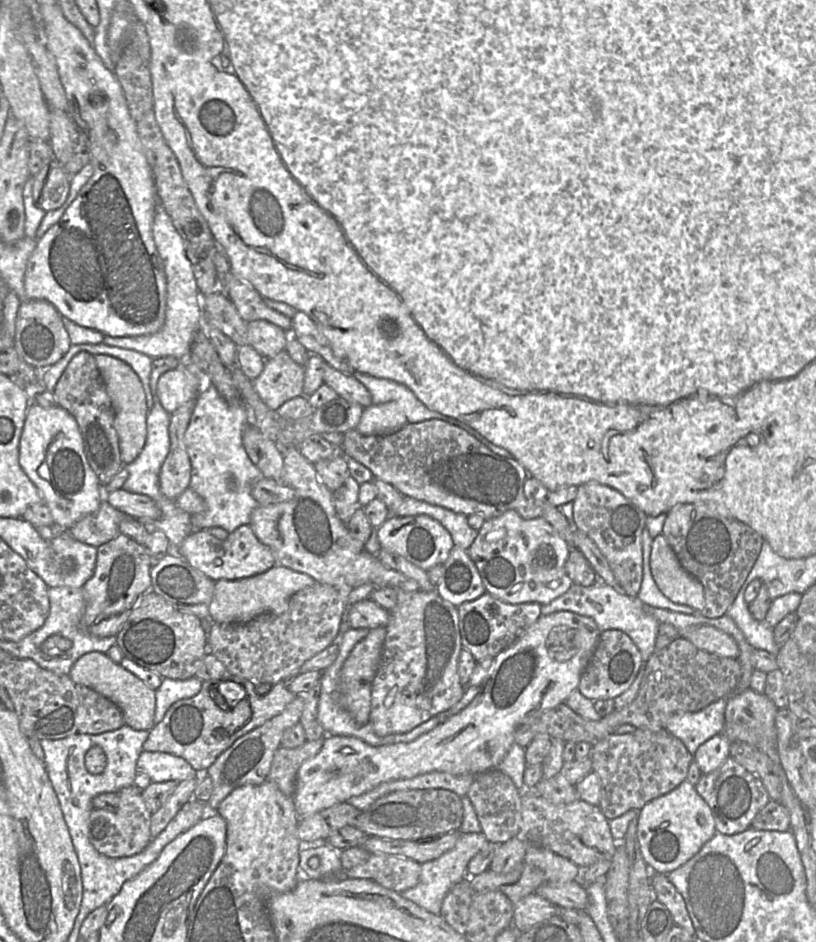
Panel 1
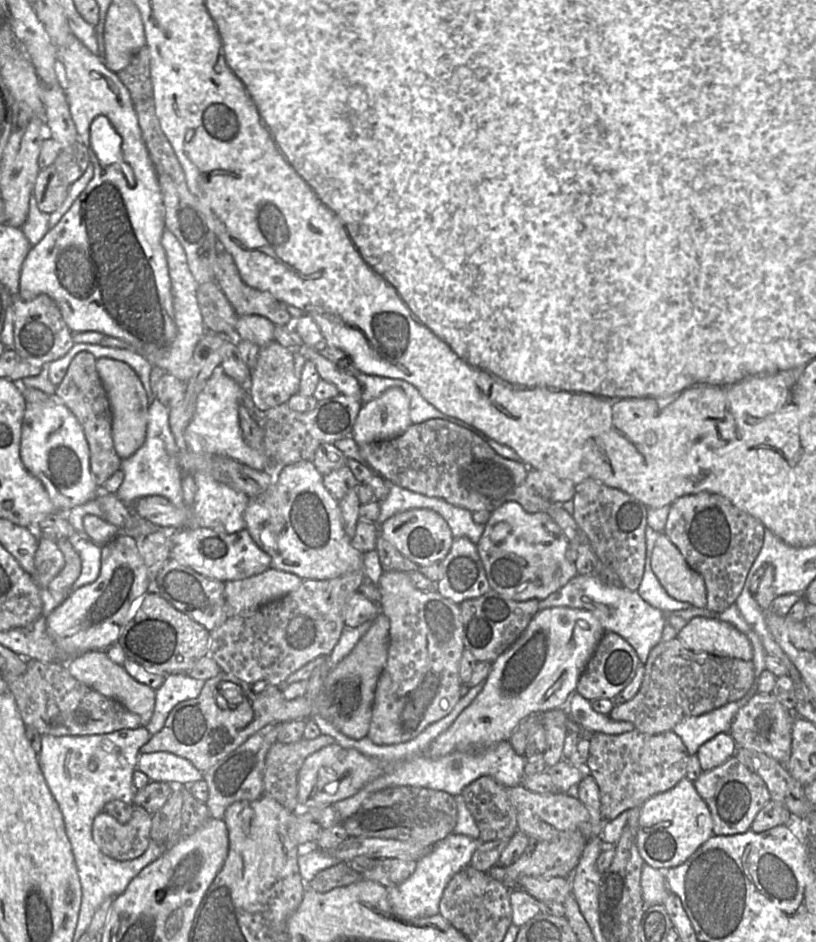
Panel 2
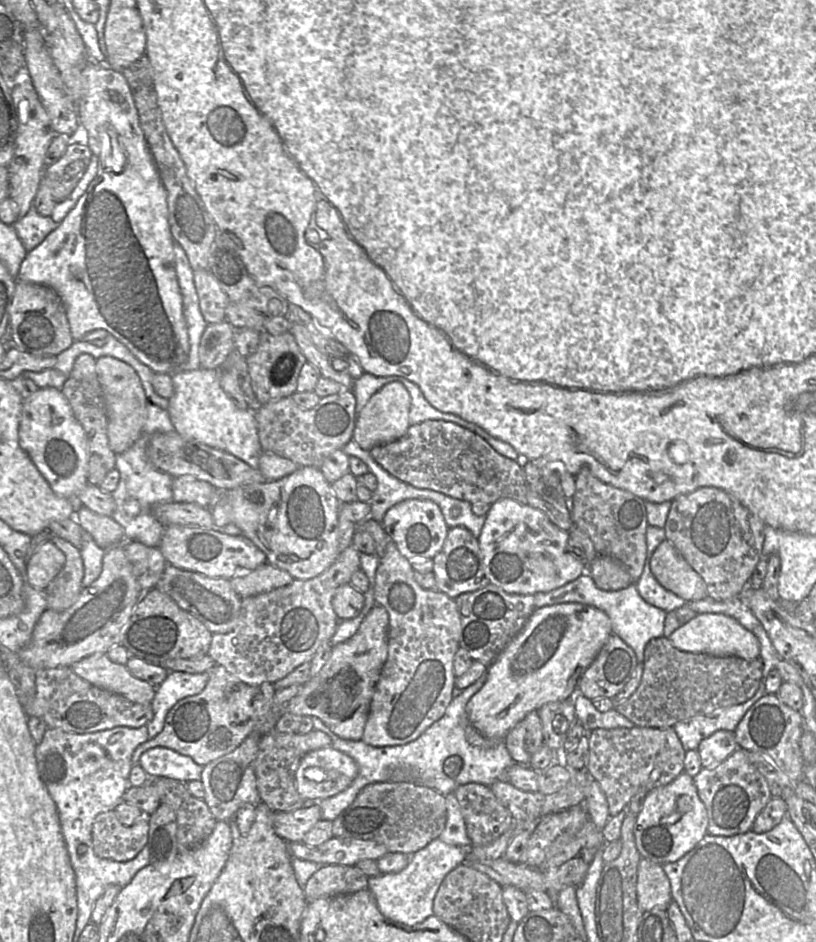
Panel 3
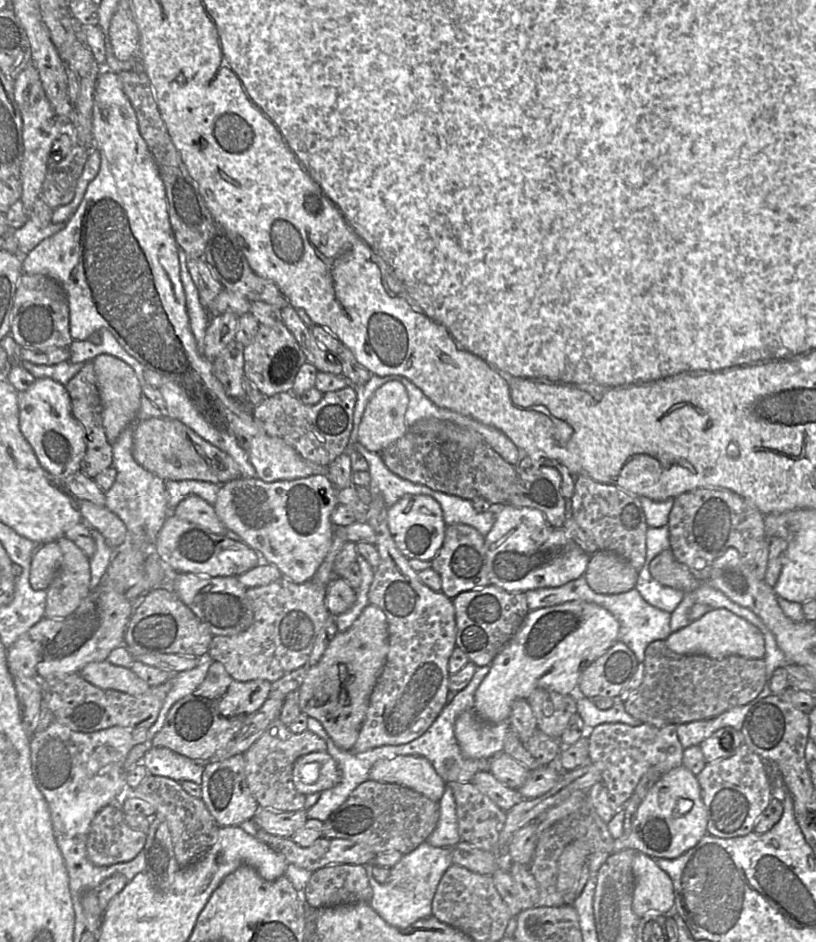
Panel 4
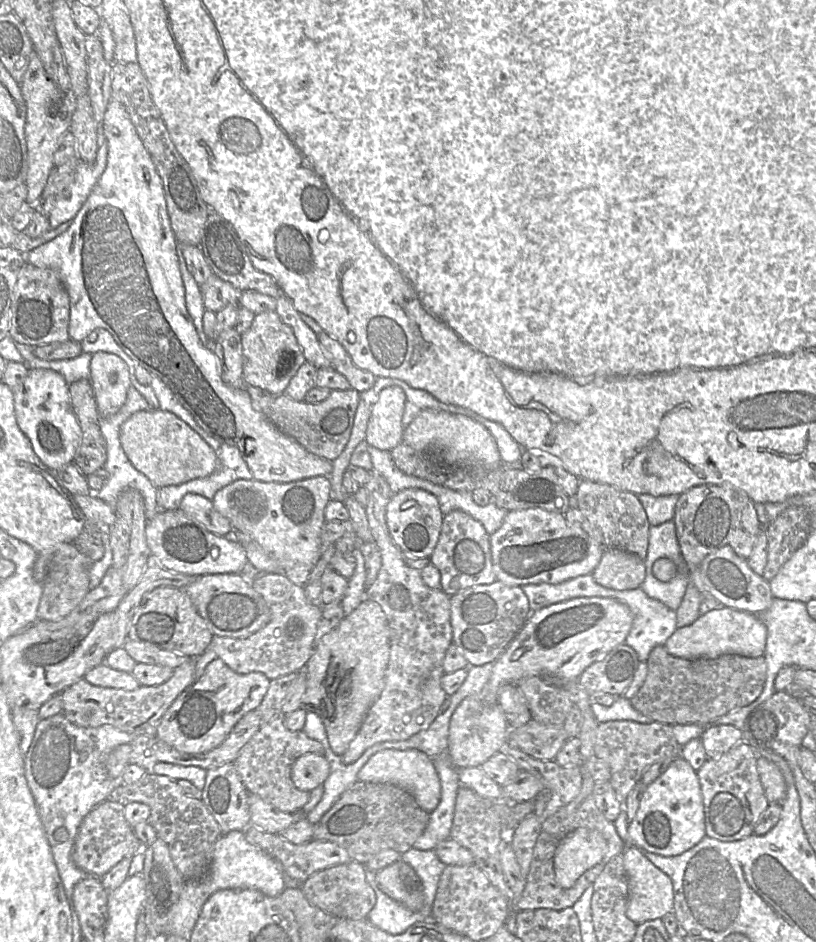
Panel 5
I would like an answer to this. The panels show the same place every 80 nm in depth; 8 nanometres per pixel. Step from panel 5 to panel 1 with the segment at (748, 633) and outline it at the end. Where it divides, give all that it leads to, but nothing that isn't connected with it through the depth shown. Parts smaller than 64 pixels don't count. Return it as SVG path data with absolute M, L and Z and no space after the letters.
M701 625L691 628L685 635L697 649L724 658L738 659L740 650L734 639L727 633L709 626Z

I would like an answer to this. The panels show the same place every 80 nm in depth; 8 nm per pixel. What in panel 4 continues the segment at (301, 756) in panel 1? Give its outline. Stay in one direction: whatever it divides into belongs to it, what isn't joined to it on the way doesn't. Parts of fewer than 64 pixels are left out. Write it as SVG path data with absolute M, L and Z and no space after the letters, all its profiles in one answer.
M279 718L273 720L263 734L243 753L246 781L260 808L285 812L304 809L306 796L299 793L293 784L294 764L303 755L326 750L326 742L315 733L306 730L295 734Z

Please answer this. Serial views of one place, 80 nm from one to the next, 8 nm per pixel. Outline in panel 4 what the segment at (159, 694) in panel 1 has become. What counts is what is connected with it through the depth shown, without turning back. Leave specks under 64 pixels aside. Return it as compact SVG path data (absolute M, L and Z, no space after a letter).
M208 655L201 658L202 661L195 668L171 675L172 687L156 721L148 728L148 740L151 740L161 730L170 708L181 698L193 693L205 679L208 668L213 661Z

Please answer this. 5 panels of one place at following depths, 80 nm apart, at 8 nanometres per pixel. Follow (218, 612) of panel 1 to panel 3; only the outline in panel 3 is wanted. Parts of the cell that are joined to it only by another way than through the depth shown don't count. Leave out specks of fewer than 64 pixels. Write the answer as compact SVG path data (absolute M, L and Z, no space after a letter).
M266 562L251 572L230 579L230 584L243 599L286 586L293 580L287 571Z

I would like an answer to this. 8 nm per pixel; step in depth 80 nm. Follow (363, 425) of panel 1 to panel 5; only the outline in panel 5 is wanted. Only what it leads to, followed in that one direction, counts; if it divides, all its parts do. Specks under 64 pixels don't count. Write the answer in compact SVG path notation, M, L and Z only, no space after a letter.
M399 386L384 388L374 404L369 418L365 441L380 450L391 451L403 442L402 418L406 394Z

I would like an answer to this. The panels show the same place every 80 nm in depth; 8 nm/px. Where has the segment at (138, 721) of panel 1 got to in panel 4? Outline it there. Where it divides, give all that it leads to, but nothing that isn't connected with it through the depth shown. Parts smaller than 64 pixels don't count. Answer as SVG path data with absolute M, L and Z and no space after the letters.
M107 659L86 664L79 674L101 689L117 690L133 696L144 694L150 689L130 668L113 665Z

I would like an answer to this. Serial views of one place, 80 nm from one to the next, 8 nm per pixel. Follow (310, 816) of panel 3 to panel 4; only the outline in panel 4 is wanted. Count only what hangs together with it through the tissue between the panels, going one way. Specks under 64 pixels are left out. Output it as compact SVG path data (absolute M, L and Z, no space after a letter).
M259 808L252 818L253 824L271 835L291 838L307 822L307 810L285 812Z

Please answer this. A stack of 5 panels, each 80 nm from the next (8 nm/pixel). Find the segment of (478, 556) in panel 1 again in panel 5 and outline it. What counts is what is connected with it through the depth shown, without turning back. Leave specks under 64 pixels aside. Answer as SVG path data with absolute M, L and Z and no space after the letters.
M541 508L507 512L501 527L490 535L490 548L496 580L510 586L559 584L592 574L599 564L604 546L588 536L563 514Z

